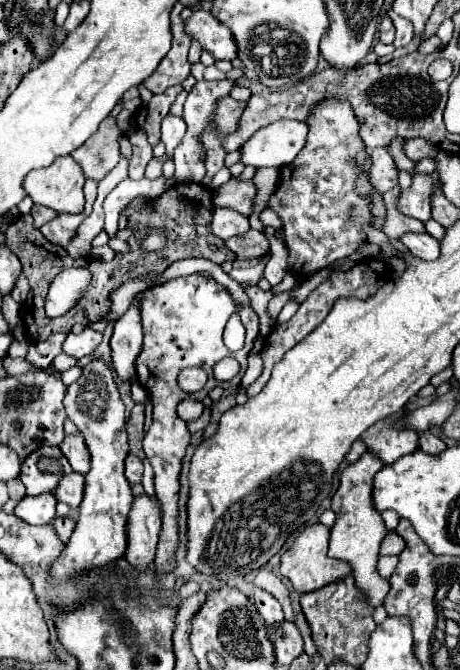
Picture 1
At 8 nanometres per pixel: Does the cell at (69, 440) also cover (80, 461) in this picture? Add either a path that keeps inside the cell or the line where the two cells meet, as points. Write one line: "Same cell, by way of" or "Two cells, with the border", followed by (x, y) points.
Same cell, by way of (80, 449)

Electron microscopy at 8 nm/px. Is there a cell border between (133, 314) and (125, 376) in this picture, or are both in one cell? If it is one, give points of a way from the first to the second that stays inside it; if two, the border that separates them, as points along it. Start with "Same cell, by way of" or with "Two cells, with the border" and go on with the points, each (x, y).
Same cell, by way of (132, 352)

